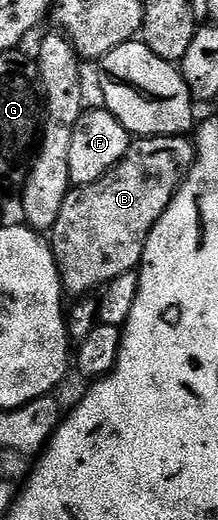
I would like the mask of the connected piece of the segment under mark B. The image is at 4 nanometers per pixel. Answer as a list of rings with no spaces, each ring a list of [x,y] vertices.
[[[177,136],[175,138],[136,138],[129,145],[126,156],[120,163],[114,167],[106,176],[102,176],[94,184],[89,186],[77,186],[69,189],[66,200],[62,204],[62,212],[58,212],[58,220],[53,224],[50,231],[50,245],[52,247],[52,255],[56,261],[56,267],[60,273],[60,284],[64,287],[64,293],[68,296],[88,296],[101,286],[107,287],[113,283],[116,278],[120,278],[124,274],[129,274],[139,267],[140,261],[144,258],[144,241],[150,236],[150,232],[154,228],[154,224],[158,224],[158,220],[166,212],[166,208],[172,203],[172,198],[180,190],[180,185],[187,178],[192,166],[196,162],[195,145],[187,137]]]

